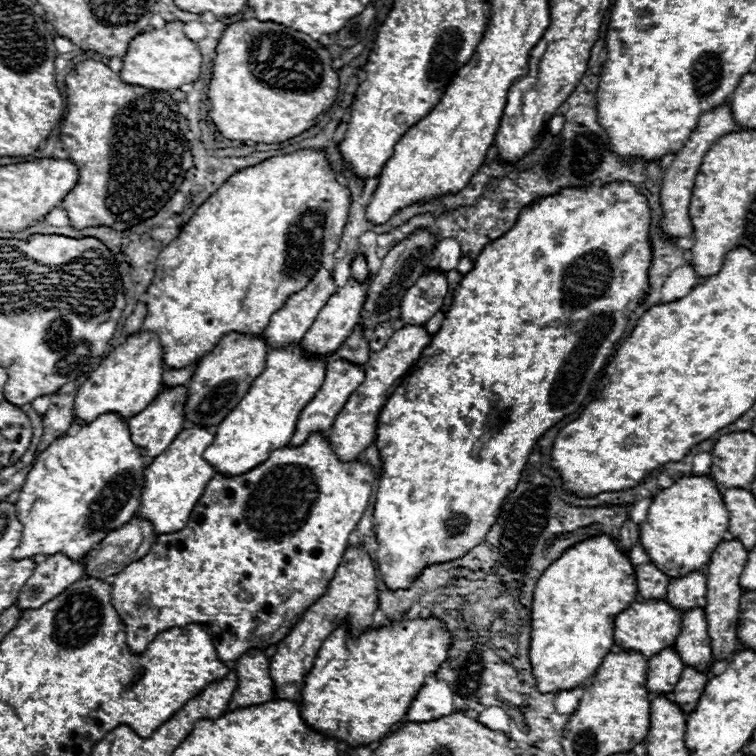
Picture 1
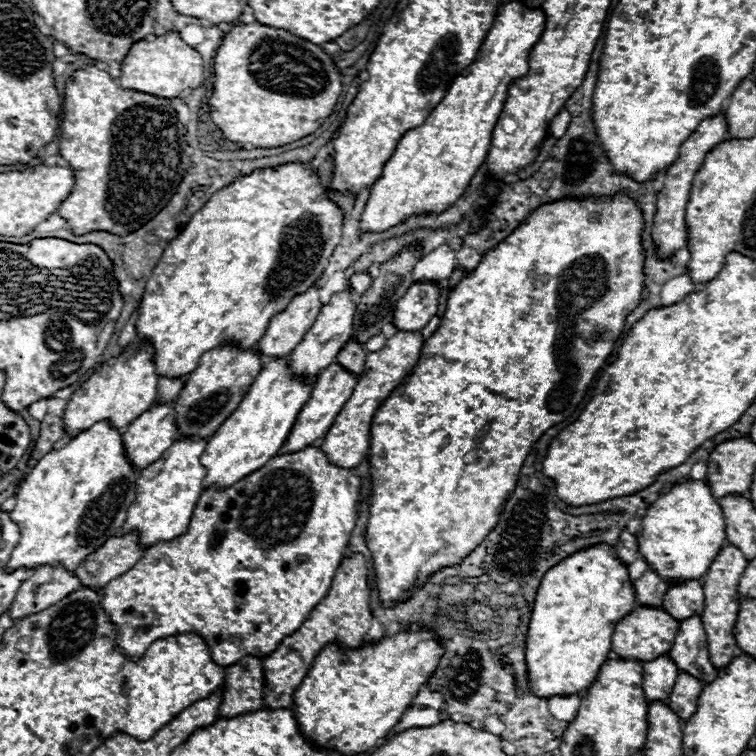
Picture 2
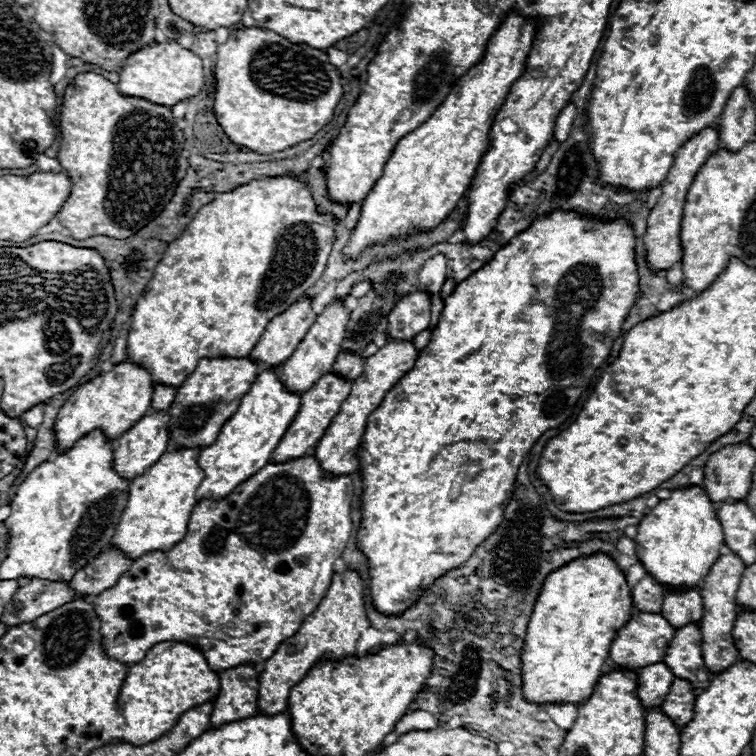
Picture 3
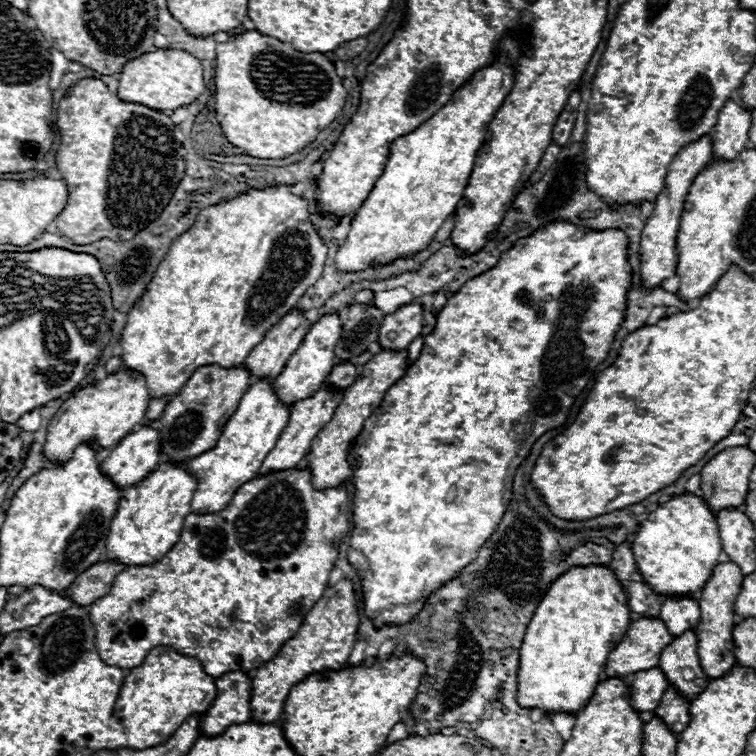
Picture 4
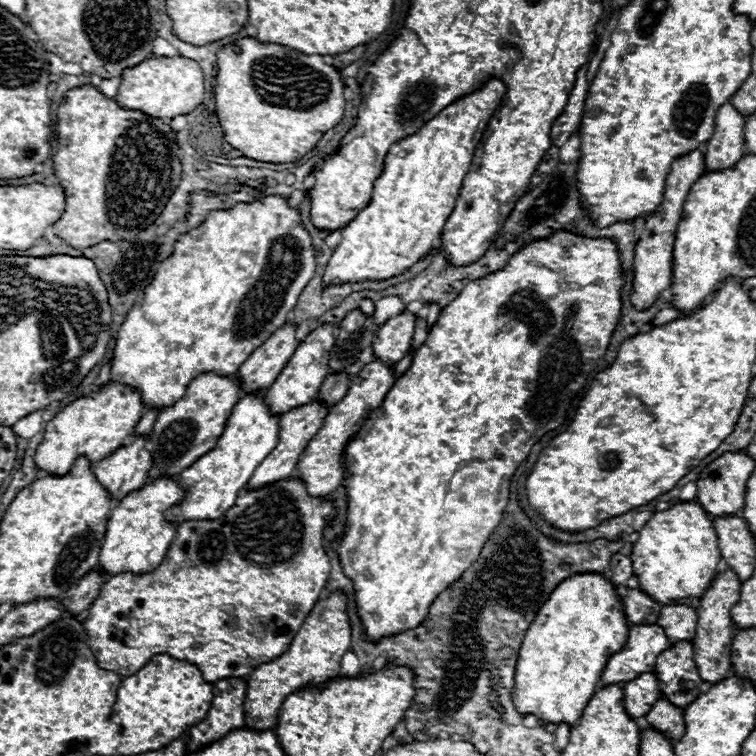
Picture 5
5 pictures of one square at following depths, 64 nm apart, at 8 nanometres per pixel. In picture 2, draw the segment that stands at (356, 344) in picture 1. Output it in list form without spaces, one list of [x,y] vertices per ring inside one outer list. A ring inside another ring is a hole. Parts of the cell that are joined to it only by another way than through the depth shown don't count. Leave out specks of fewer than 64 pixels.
[[[348,342],[348,344],[344,346],[344,350],[340,350],[336,362],[338,362],[344,370],[348,370],[348,372],[352,372],[352,374],[362,374],[362,372],[364,372],[362,354],[364,354],[364,358],[366,358],[366,350],[364,350],[362,346],[356,346],[356,342]]]

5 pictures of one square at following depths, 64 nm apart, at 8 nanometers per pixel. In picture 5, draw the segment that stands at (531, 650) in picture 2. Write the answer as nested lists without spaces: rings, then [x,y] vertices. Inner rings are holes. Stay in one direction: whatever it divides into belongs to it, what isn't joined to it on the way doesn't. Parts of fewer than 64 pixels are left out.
[[[578,574],[576,578],[566,578],[556,586],[552,598],[540,608],[540,614],[534,618],[528,628],[516,662],[512,702],[520,714],[534,714],[542,724],[570,724],[574,726],[586,704],[596,692],[600,674],[612,654],[616,654],[628,634],[628,622],[624,618],[622,600],[616,596],[616,588],[600,574]]]

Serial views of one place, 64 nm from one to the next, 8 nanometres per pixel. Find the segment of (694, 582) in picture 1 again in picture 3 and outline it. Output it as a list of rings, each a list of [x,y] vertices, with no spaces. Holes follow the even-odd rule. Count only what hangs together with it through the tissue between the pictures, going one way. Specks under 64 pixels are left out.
[[[686,588],[670,592],[662,604],[662,616],[678,630],[688,622],[700,622],[702,618],[702,598],[696,588]]]

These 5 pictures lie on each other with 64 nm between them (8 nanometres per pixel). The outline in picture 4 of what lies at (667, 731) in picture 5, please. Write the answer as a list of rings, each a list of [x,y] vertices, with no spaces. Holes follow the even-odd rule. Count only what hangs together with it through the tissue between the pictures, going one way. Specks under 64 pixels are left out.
[[[668,688],[668,692],[662,696],[660,704],[656,706],[654,716],[658,716],[674,734],[682,734],[690,722],[688,706],[690,706],[688,700],[678,698],[674,688]]]

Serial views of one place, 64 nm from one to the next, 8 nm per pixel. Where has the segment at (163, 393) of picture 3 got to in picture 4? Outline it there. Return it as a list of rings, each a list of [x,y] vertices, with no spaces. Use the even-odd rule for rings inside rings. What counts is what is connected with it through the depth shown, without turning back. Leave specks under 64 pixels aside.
[[[160,398],[160,400],[150,400],[148,402],[148,410],[146,410],[146,414],[144,414],[144,422],[156,422],[160,416],[162,416],[162,412],[164,412],[164,406],[166,406],[166,402],[168,402],[168,398]]]

